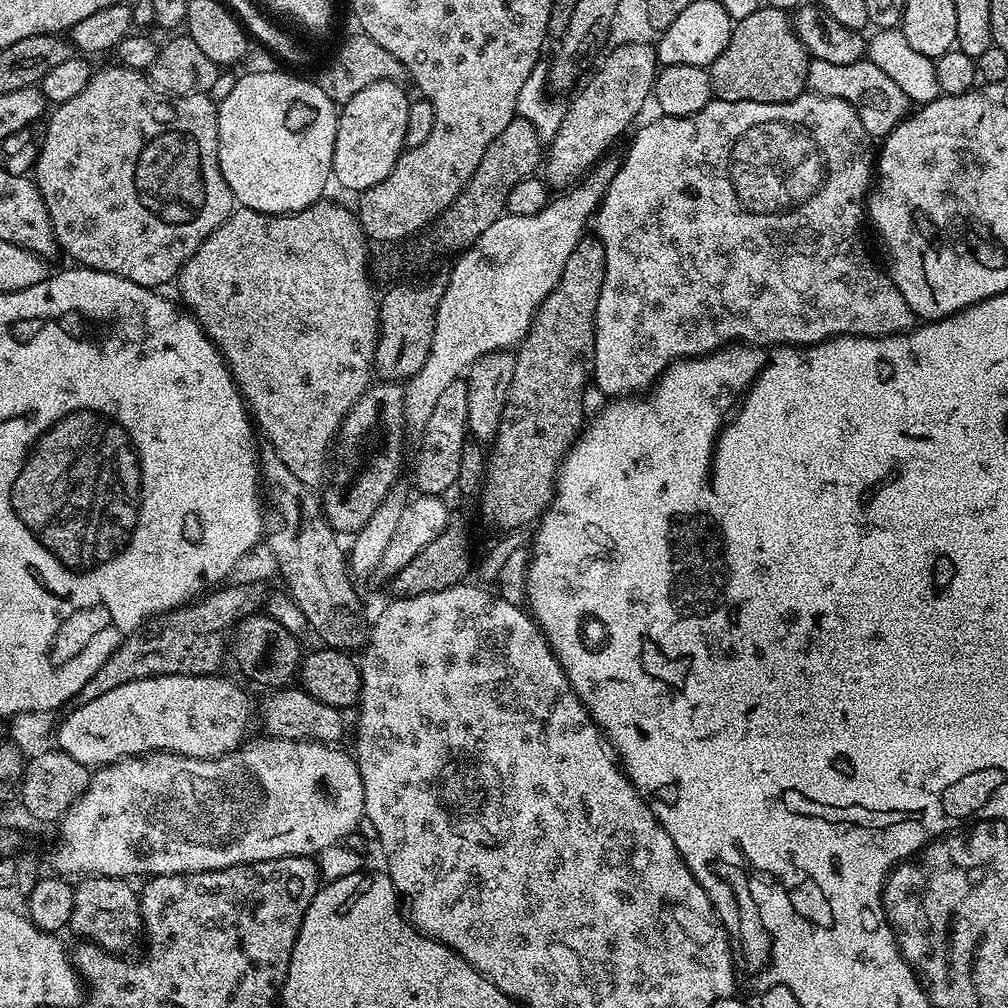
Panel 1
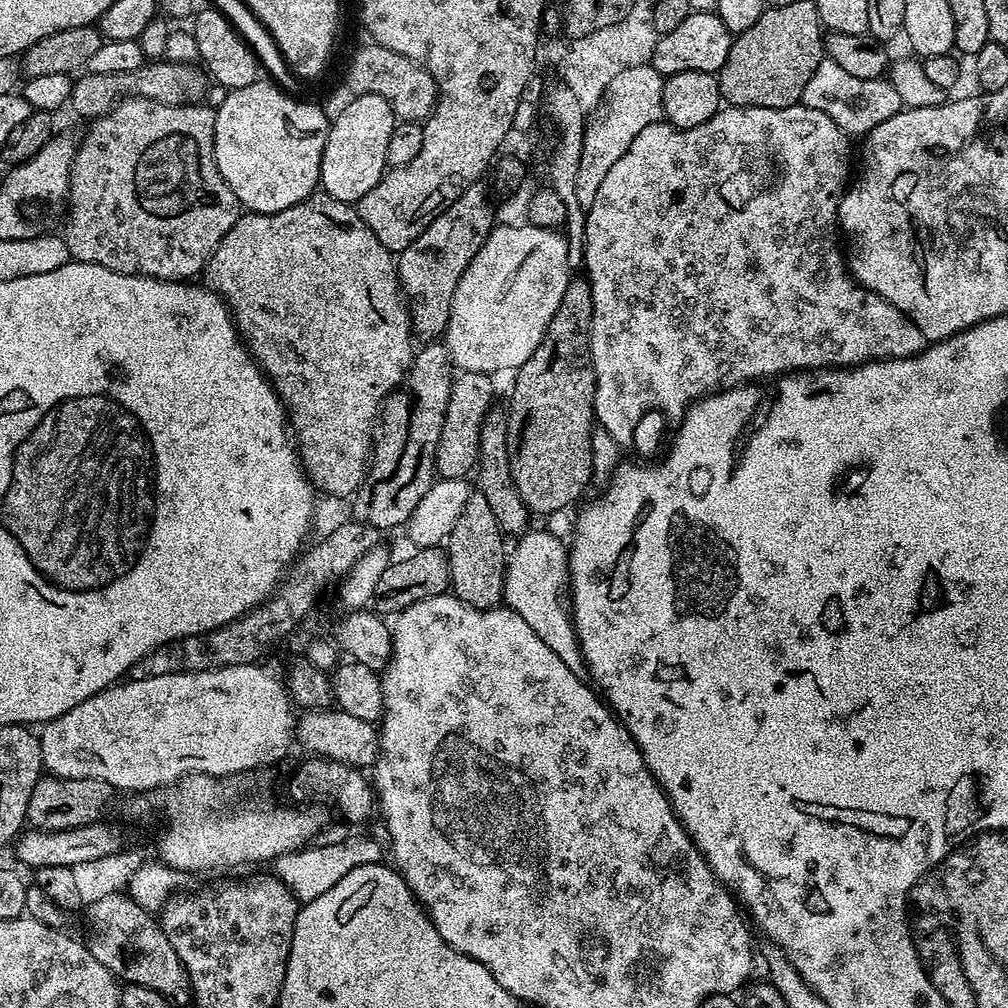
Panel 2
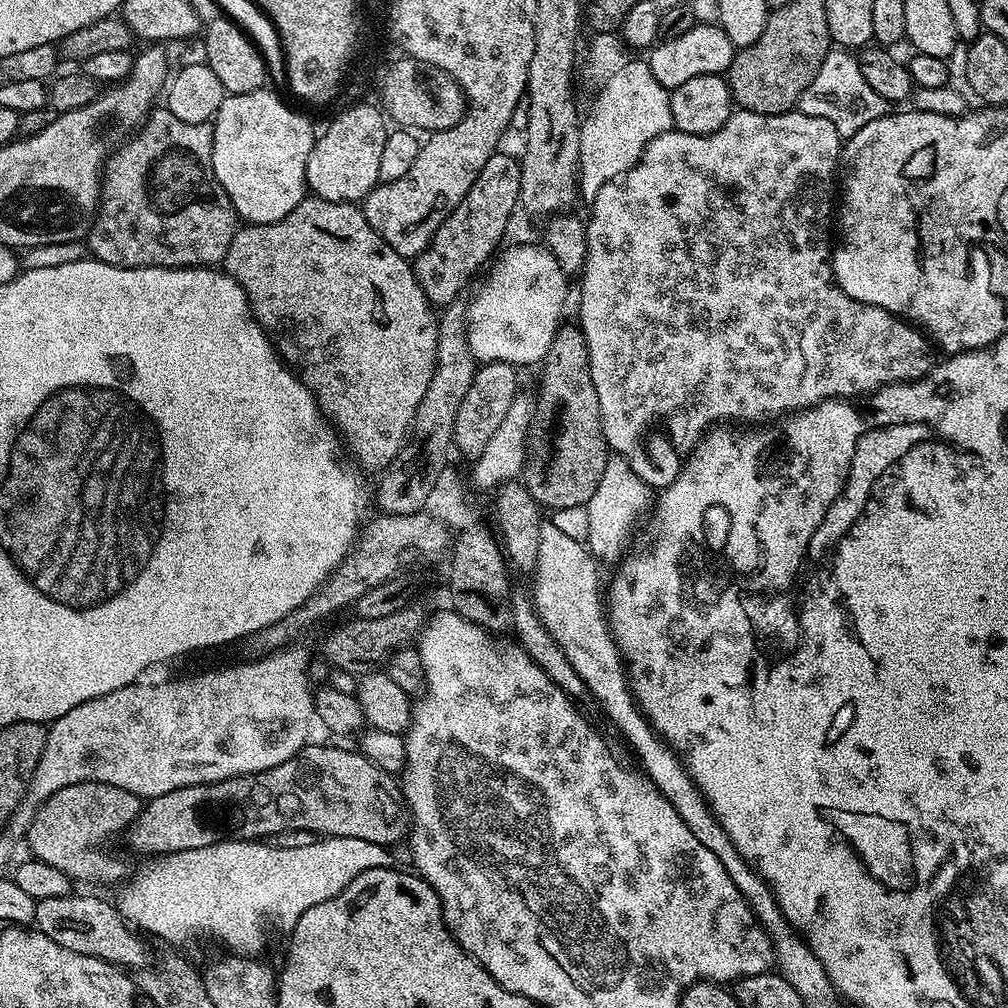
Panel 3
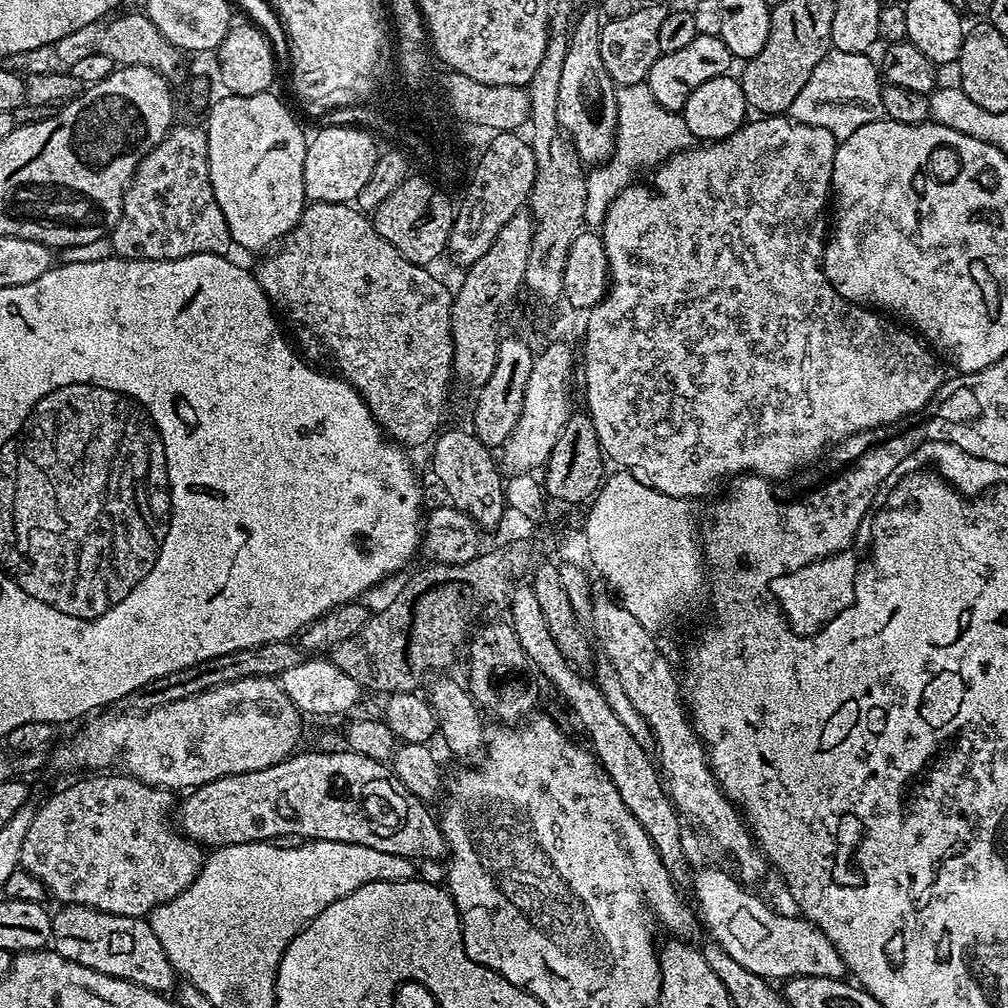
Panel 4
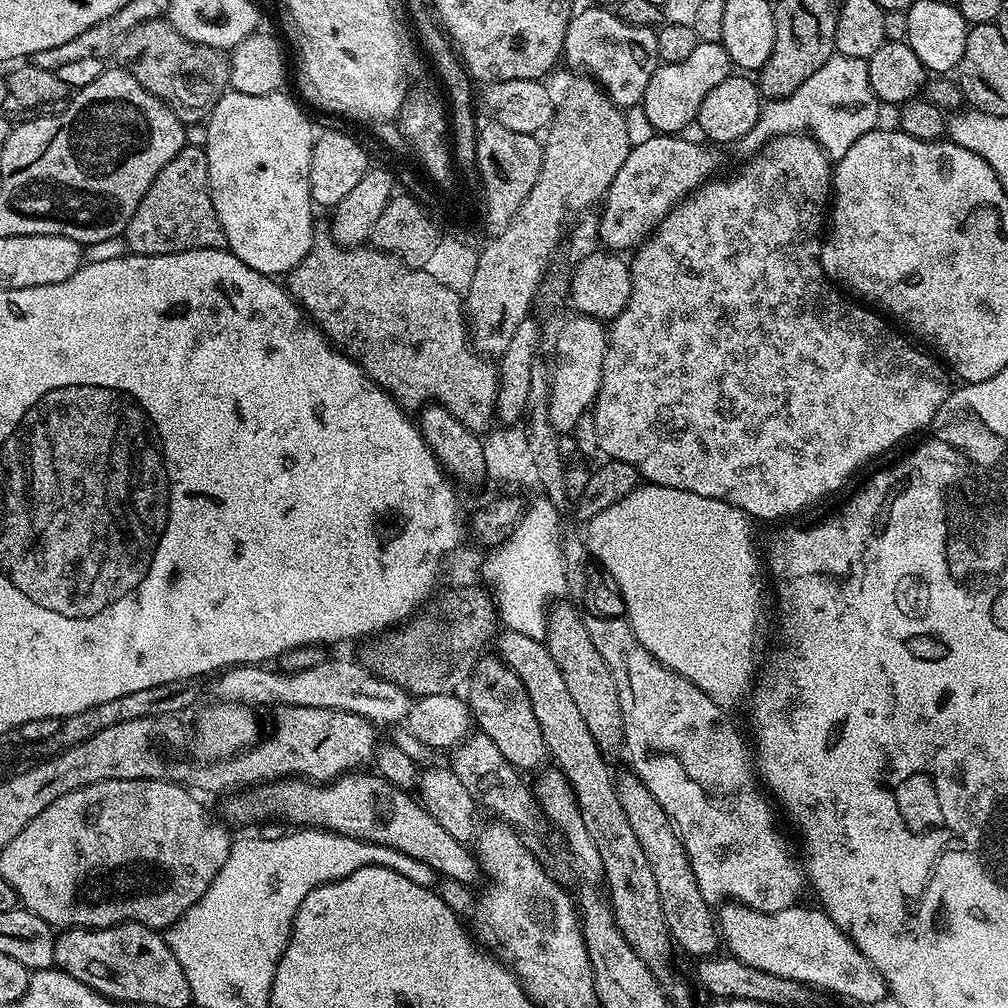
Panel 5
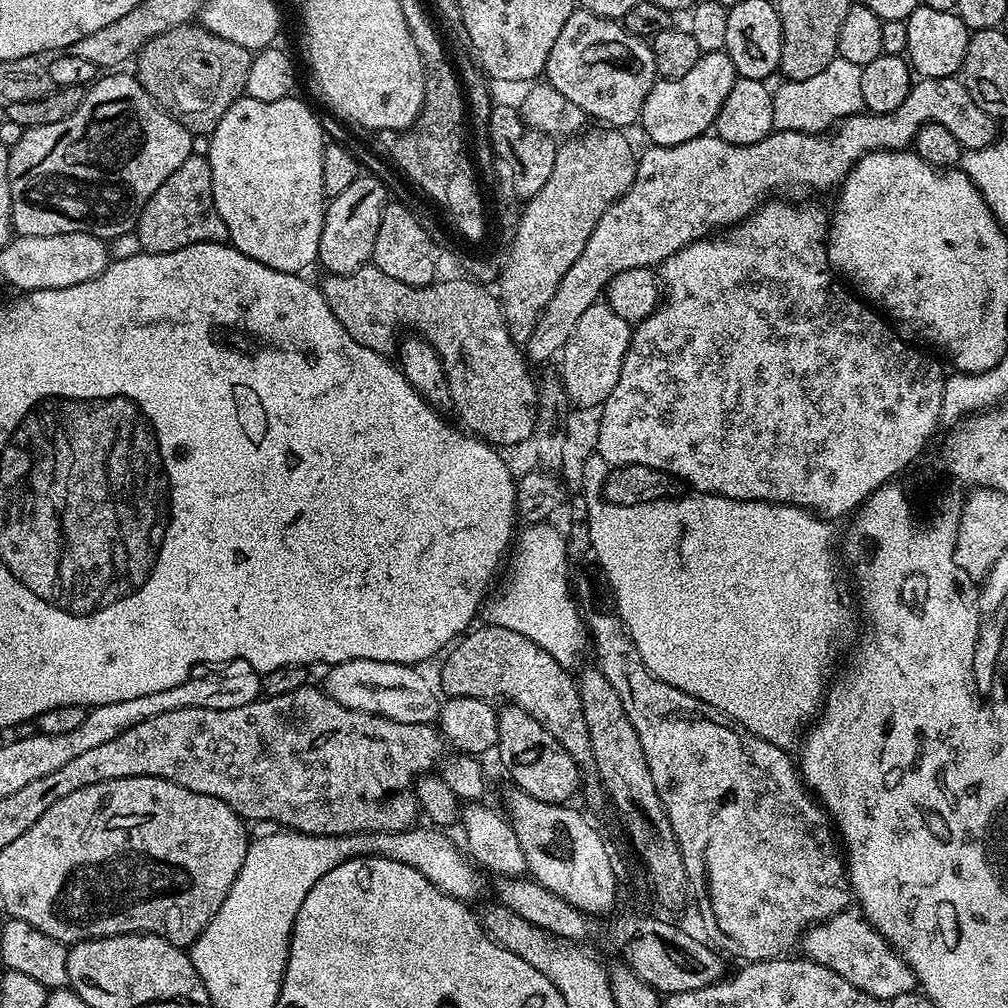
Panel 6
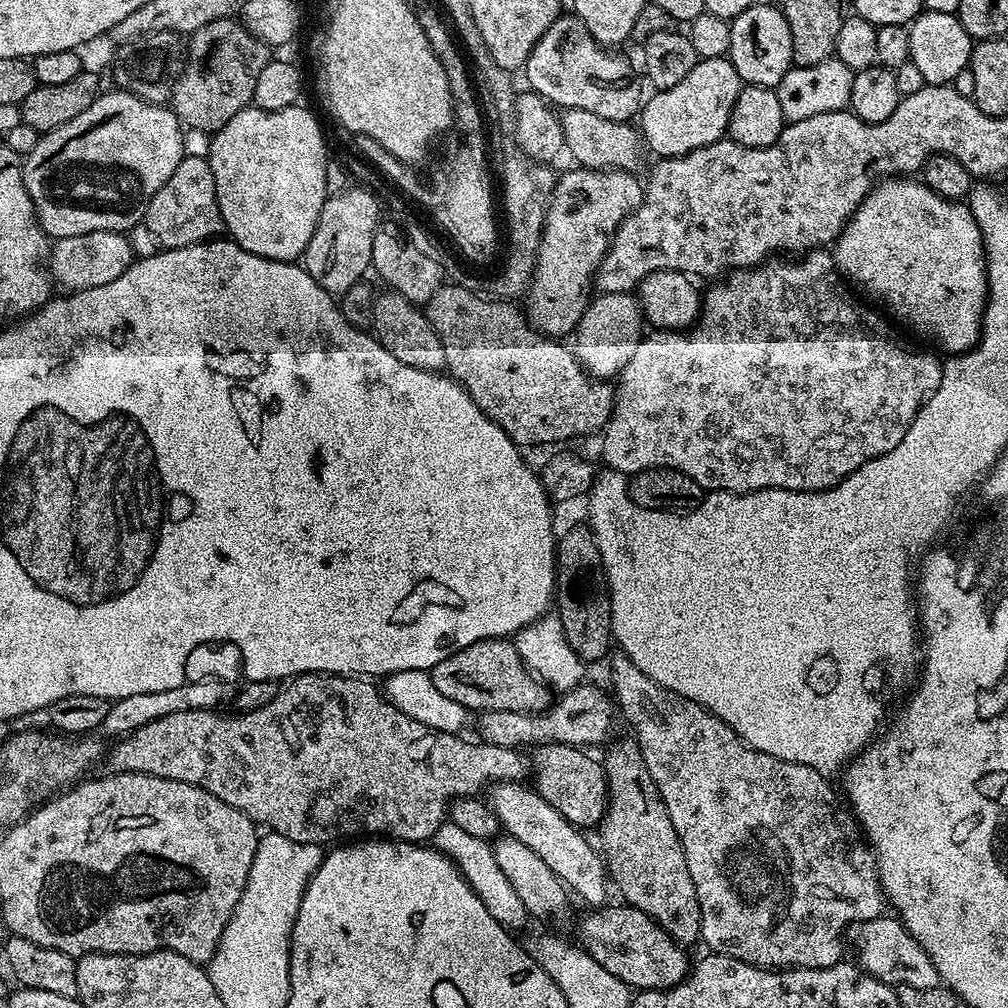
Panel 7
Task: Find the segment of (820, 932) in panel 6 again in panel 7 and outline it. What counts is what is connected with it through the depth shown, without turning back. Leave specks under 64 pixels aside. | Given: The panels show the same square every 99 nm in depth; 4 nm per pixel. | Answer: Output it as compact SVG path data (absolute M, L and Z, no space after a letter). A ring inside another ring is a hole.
M885 914L864 924L855 925L851 936L856 943L855 959L860 967L874 978L893 986L915 986L918 990L941 987L942 981L934 962L930 962L930 954L911 936L903 922L895 915Z

